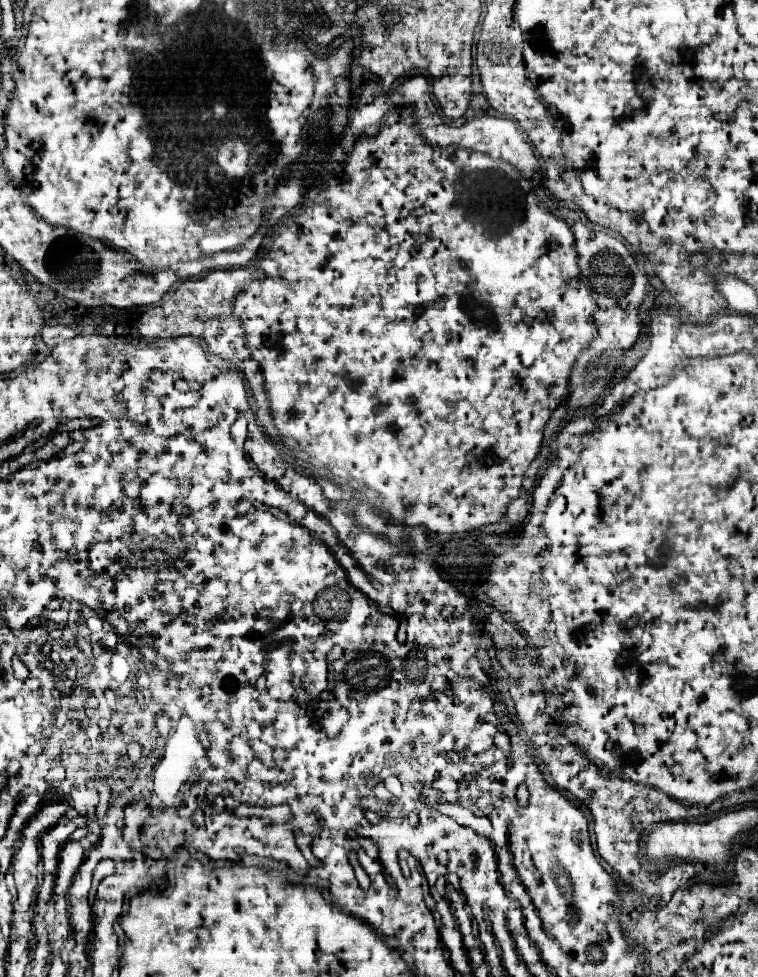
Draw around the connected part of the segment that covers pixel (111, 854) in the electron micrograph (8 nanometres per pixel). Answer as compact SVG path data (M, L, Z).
M122 832L119 840L99 840L98 845L105 847L105 857L103 858L133 858L129 845L124 841Z

